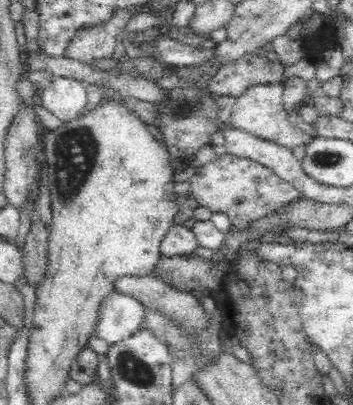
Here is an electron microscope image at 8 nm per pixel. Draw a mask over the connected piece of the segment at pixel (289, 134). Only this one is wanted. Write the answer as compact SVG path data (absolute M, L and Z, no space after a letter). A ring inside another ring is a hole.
M270 82L253 85L236 97L236 103L230 117L232 126L243 129L266 141L276 141L292 150L293 147L307 146L313 139L300 131L293 120L287 117L282 105L284 82Z

